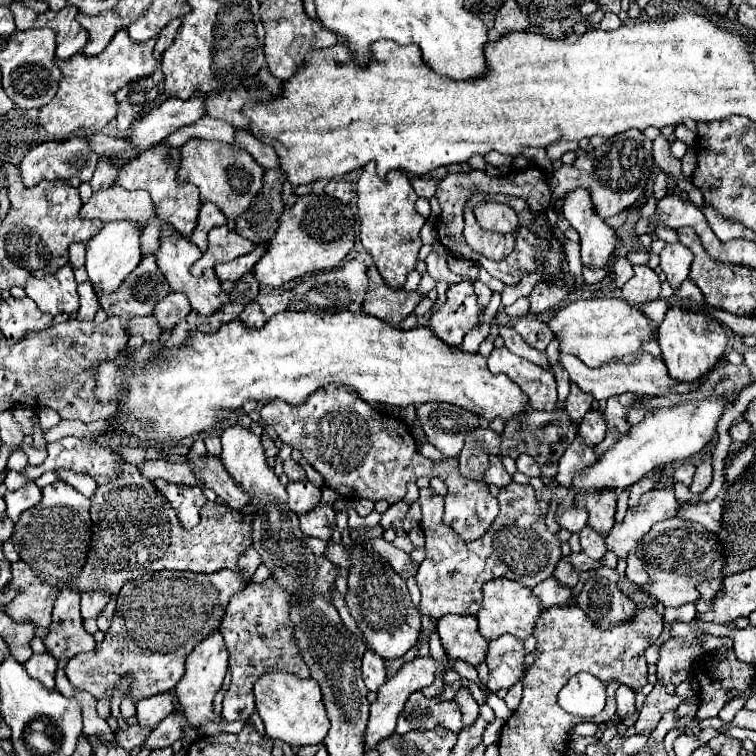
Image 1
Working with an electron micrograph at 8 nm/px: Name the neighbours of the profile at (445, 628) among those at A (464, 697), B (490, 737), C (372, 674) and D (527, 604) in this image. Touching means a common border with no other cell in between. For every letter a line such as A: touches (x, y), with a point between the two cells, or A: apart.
A: apart
B: apart
C: apart
D: touches (479, 631)

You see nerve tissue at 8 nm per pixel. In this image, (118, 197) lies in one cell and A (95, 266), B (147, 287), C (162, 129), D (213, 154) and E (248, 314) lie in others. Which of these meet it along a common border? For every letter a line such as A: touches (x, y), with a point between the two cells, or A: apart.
A: touches (125, 219)
B: apart
C: apart
D: apart
E: apart

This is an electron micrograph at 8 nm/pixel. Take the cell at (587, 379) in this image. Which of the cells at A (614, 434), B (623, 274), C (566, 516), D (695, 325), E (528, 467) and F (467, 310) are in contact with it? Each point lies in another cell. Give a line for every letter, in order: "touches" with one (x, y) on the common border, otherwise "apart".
A: touches (626, 392)
B: apart
C: apart
D: touches (674, 378)
E: apart
F: apart

